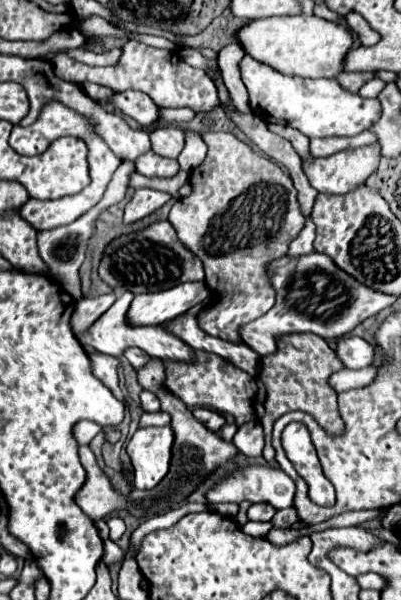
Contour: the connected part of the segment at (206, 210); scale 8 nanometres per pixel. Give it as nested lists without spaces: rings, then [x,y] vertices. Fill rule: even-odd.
[[[203,132],[203,142],[207,144],[207,158],[203,164],[191,170],[189,184],[193,192],[173,204],[169,212],[169,222],[173,224],[177,238],[203,262],[205,266],[205,286],[211,290],[211,306],[201,310],[197,322],[201,330],[217,338],[227,338],[229,342],[241,342],[239,328],[251,320],[263,316],[275,304],[275,290],[269,282],[269,264],[277,258],[287,256],[289,242],[297,238],[305,218],[301,216],[297,204],[297,190],[277,164],[249,150],[245,142],[229,132]]]

